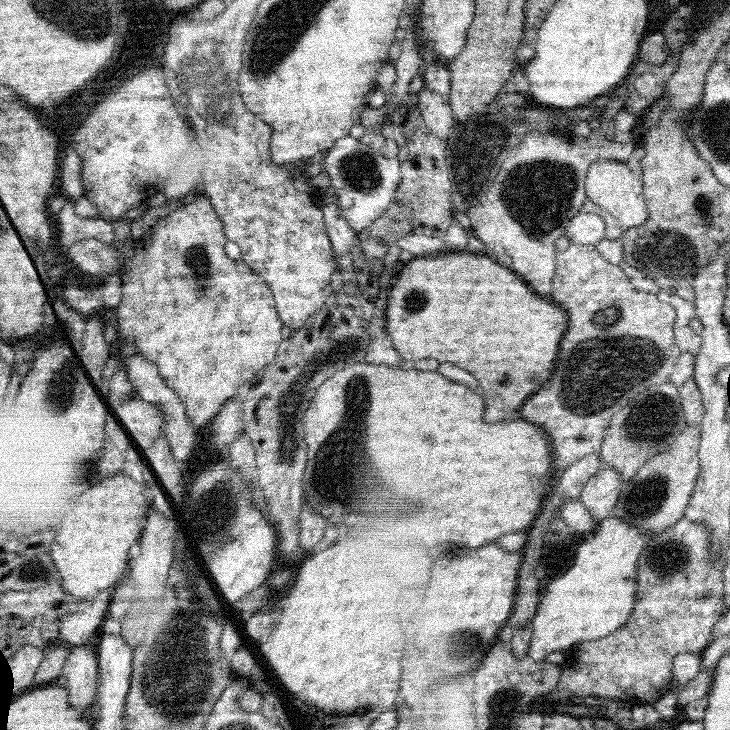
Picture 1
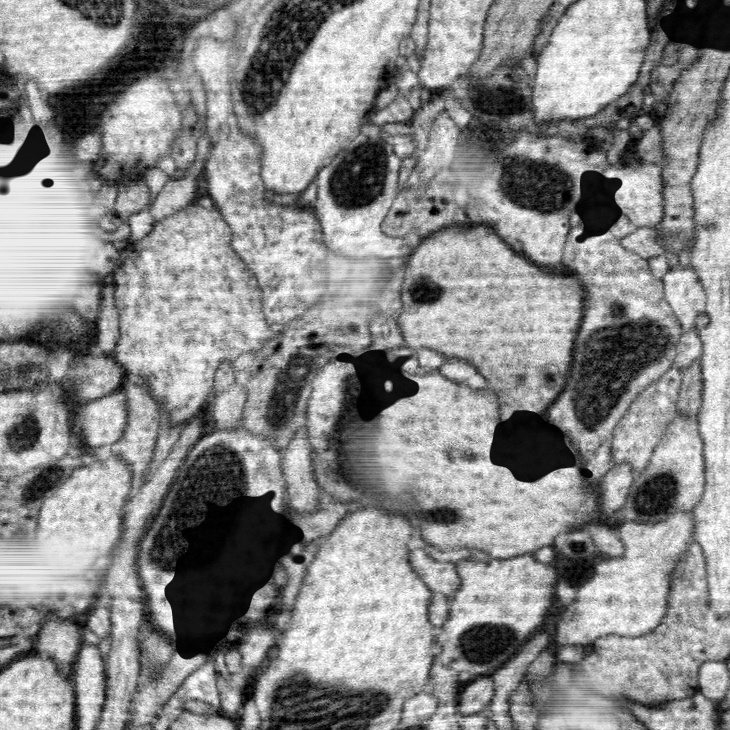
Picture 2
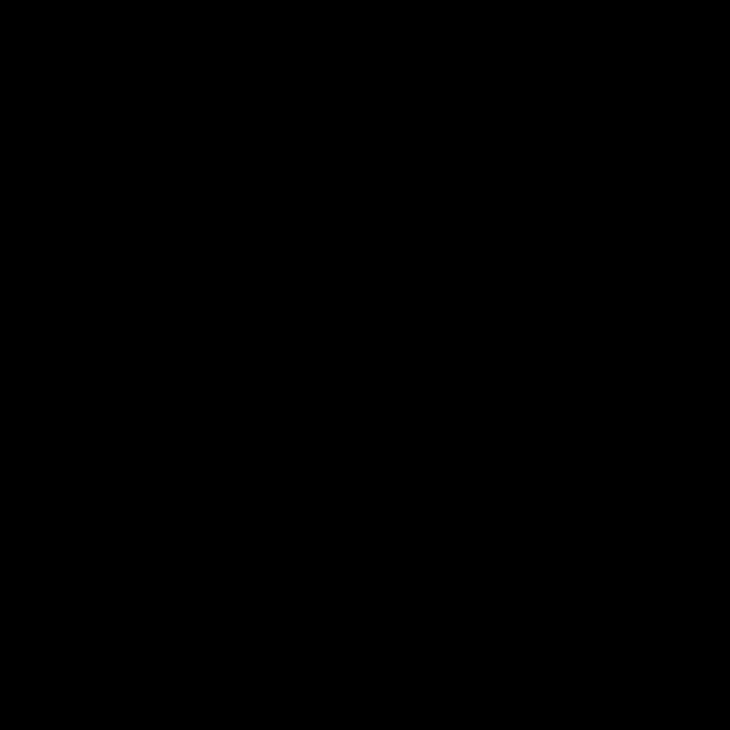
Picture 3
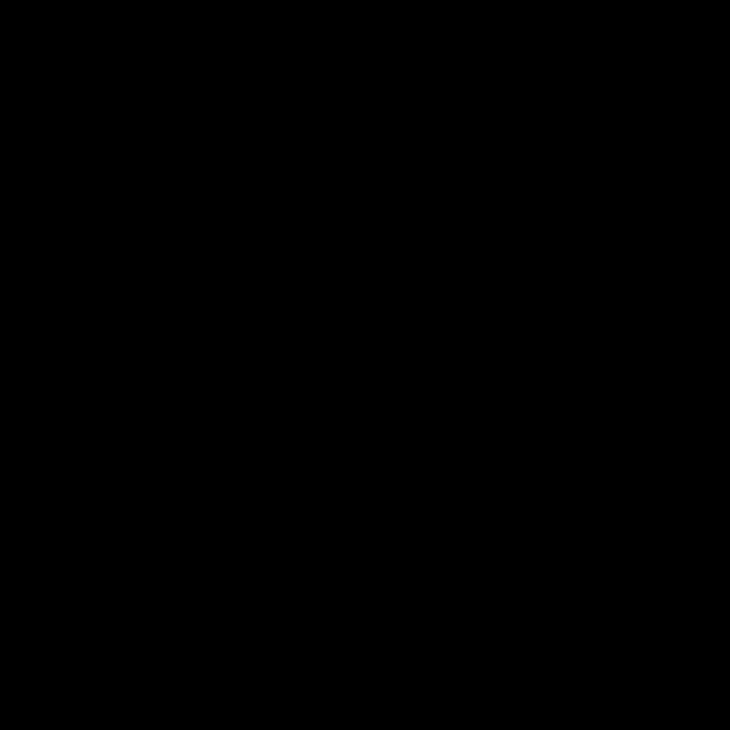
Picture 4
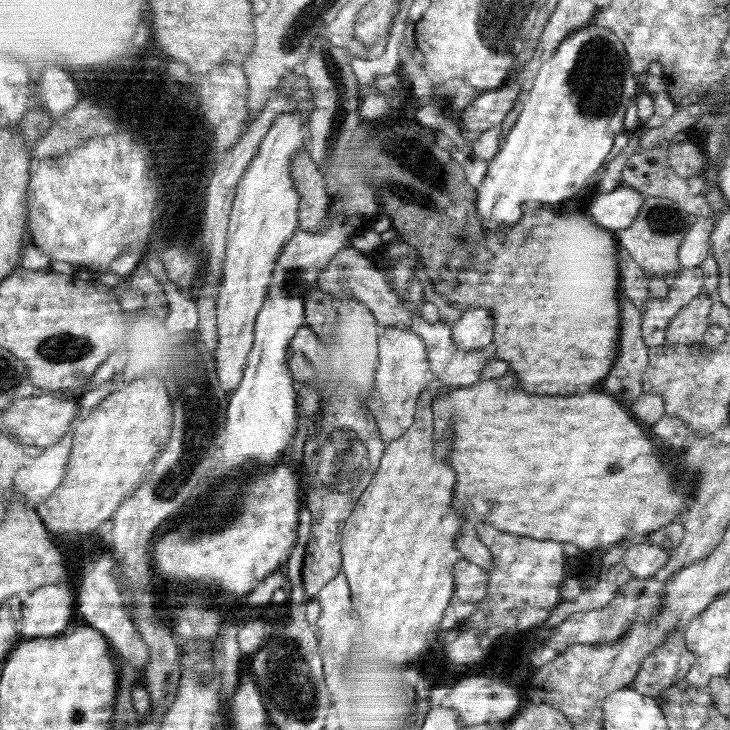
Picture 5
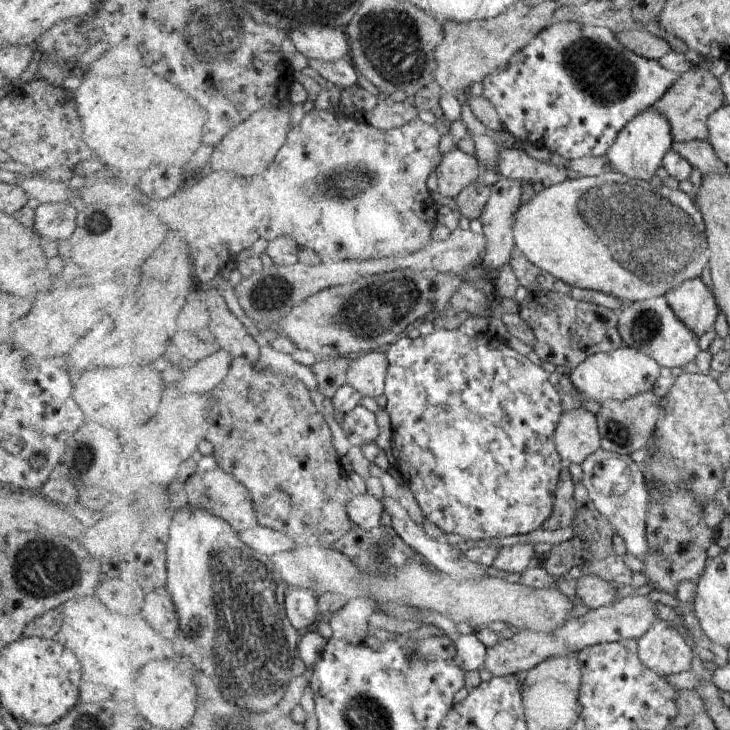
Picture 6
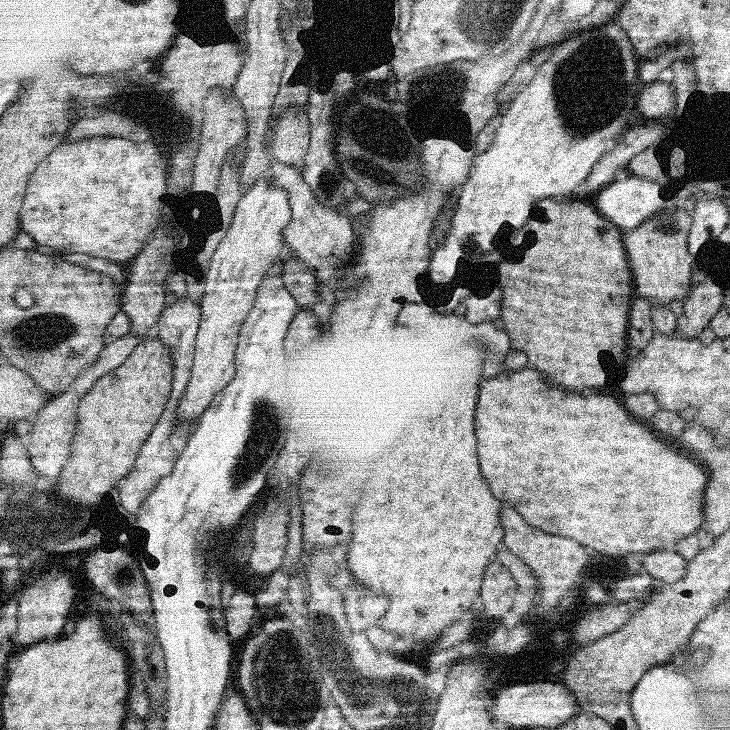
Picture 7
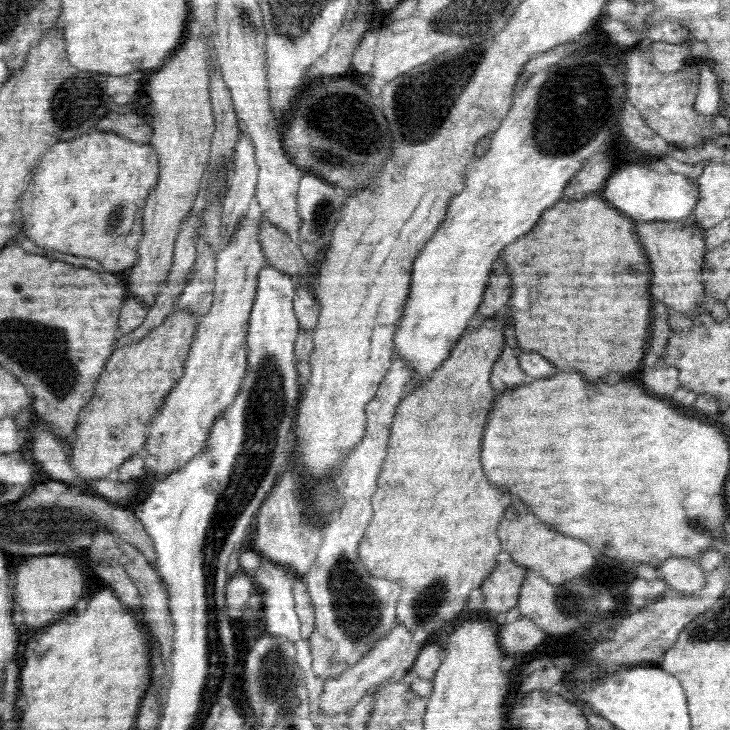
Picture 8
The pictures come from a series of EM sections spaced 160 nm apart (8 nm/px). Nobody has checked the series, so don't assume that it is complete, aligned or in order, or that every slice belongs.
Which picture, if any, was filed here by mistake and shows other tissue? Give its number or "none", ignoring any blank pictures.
6

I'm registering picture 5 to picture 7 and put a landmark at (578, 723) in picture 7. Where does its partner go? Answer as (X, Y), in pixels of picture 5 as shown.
(553, 722)

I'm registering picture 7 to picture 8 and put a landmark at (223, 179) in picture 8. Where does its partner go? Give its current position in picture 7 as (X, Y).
(226, 177)

